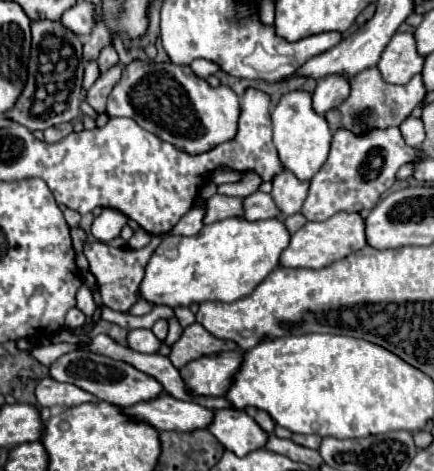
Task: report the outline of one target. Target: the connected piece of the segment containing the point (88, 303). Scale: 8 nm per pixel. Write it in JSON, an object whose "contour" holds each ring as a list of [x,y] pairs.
{"contour":[[[83,284],[81,286],[81,290],[77,292],[77,308],[85,314],[85,316],[93,316],[93,312],[95,312],[95,308],[97,308],[97,304],[95,304],[95,300],[93,300],[93,294],[91,294],[91,290]]]}

